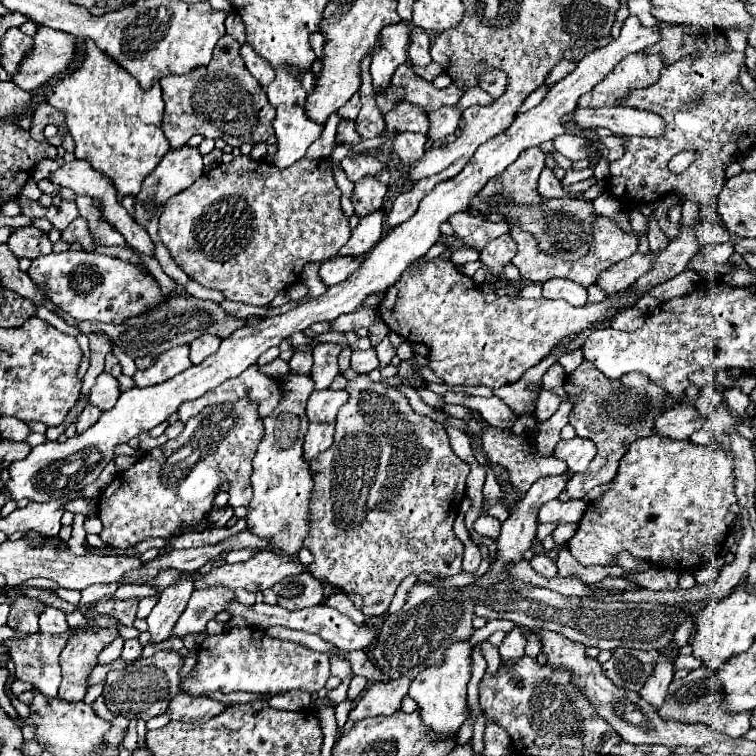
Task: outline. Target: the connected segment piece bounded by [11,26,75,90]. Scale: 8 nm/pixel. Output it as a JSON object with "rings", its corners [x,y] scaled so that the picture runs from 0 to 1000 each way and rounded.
{"rings":[[[57,34],[44,48],[44,63],[25,82],[15,108],[30,119],[46,119],[57,114],[62,106],[81,98],[91,87],[97,79],[97,66],[99,50],[94,45]]]}

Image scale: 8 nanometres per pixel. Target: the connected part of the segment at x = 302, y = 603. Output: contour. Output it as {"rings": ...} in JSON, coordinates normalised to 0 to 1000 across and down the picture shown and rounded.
{"rings":[[[409,757],[380,762],[377,767],[361,775],[366,786],[366,799],[380,807],[398,807],[409,802],[419,802],[427,794],[427,775]]]}

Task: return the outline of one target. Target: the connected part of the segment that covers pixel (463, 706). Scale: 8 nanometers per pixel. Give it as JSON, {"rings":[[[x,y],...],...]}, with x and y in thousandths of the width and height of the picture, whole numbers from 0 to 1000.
{"rings":[[[610,847],[607,852],[597,852],[586,865],[583,881],[560,884],[554,894],[544,899],[541,921],[554,931],[560,955],[578,968],[581,974],[604,974],[607,963],[618,952],[618,902],[623,897],[623,847]]]}

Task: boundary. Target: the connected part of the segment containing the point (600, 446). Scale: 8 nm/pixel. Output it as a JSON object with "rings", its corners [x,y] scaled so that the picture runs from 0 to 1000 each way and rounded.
{"rings":[[[771,476],[771,481],[753,495],[745,513],[750,521],[763,526],[763,532],[758,532],[753,561],[761,566],[766,579],[779,579],[790,590],[790,601],[782,608],[776,624],[761,627],[750,640],[755,659],[771,659],[782,646],[803,640],[813,632],[819,608],[835,585],[866,571],[864,561],[880,542],[877,534],[882,529],[882,519],[877,519],[869,508],[861,508],[861,503],[856,503],[851,495],[829,495],[816,503],[803,500],[776,476]]]}

